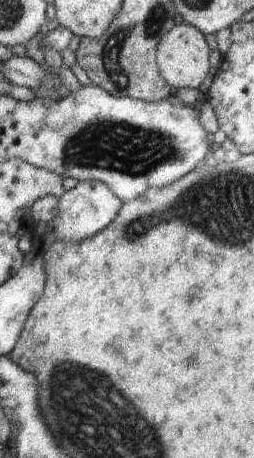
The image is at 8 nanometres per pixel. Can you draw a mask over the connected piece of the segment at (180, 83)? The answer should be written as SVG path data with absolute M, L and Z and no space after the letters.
M184 21L175 25L171 32L163 37L162 44L158 46L159 71L174 91L177 89L198 89L199 85L207 79L207 73L211 69L211 63L209 63L211 52L205 34L197 27Z

